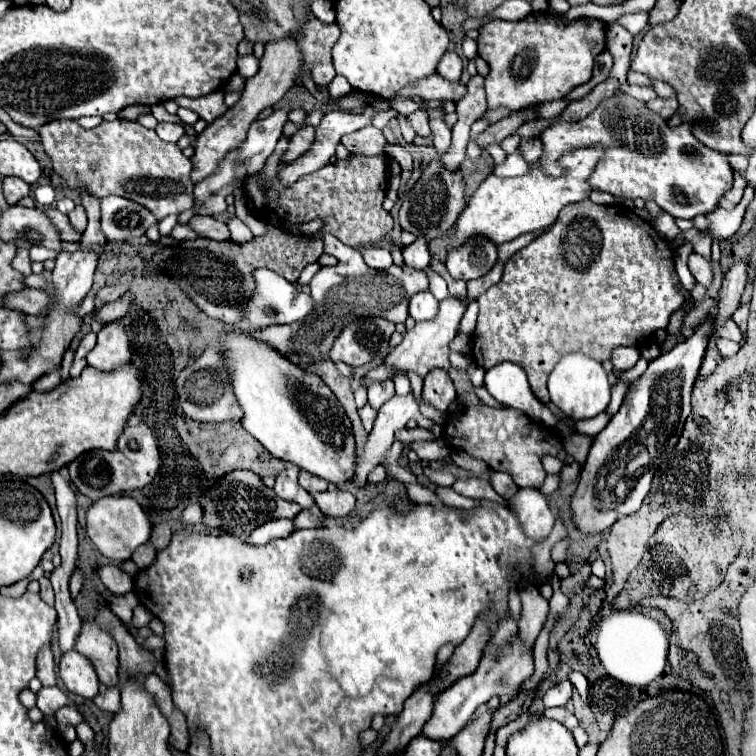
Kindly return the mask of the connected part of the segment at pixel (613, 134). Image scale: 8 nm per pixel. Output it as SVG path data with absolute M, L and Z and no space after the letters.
M614 94L600 102L600 106L580 122L556 122L542 132L544 172L560 176L556 160L560 154L578 148L604 144L604 158L596 164L590 184L596 190L610 192L622 198L654 200L662 210L674 218L694 218L698 214L710 214L718 208L720 198L732 188L734 170L728 164L728 156L704 146L690 132L688 124L670 128L660 116L654 116L644 102L632 96Z

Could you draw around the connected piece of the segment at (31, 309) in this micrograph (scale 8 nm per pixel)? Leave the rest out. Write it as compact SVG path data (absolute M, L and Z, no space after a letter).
M24 288L4 298L4 306L20 310L24 314L40 314L42 310L48 308L48 304L50 304L48 294L44 290L34 290L34 288Z

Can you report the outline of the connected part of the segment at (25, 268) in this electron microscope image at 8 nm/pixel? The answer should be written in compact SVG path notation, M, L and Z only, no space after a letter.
M18 250L16 258L12 260L12 268L14 268L14 270L18 270L20 274L24 274L24 276L30 276L30 274L32 274L32 272L30 272L30 260L28 260L28 250Z

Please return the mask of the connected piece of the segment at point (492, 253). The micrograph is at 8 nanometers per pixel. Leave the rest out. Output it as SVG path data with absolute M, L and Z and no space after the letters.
M474 236L460 248L450 248L446 256L446 268L454 278L472 280L484 276L498 260L498 246L484 236Z

